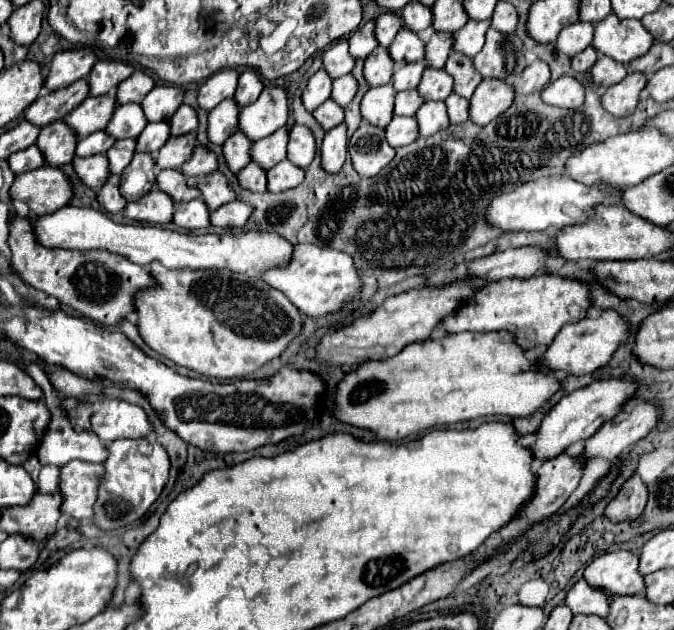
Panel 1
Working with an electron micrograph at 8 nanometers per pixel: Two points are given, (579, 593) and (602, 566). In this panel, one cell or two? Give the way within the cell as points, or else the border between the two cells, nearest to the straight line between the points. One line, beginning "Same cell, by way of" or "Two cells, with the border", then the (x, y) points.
Two cells, with the border (583, 578), (590, 585), (590, 588), (603, 589), (603, 591), (606, 591), (608, 594), (614, 596)

